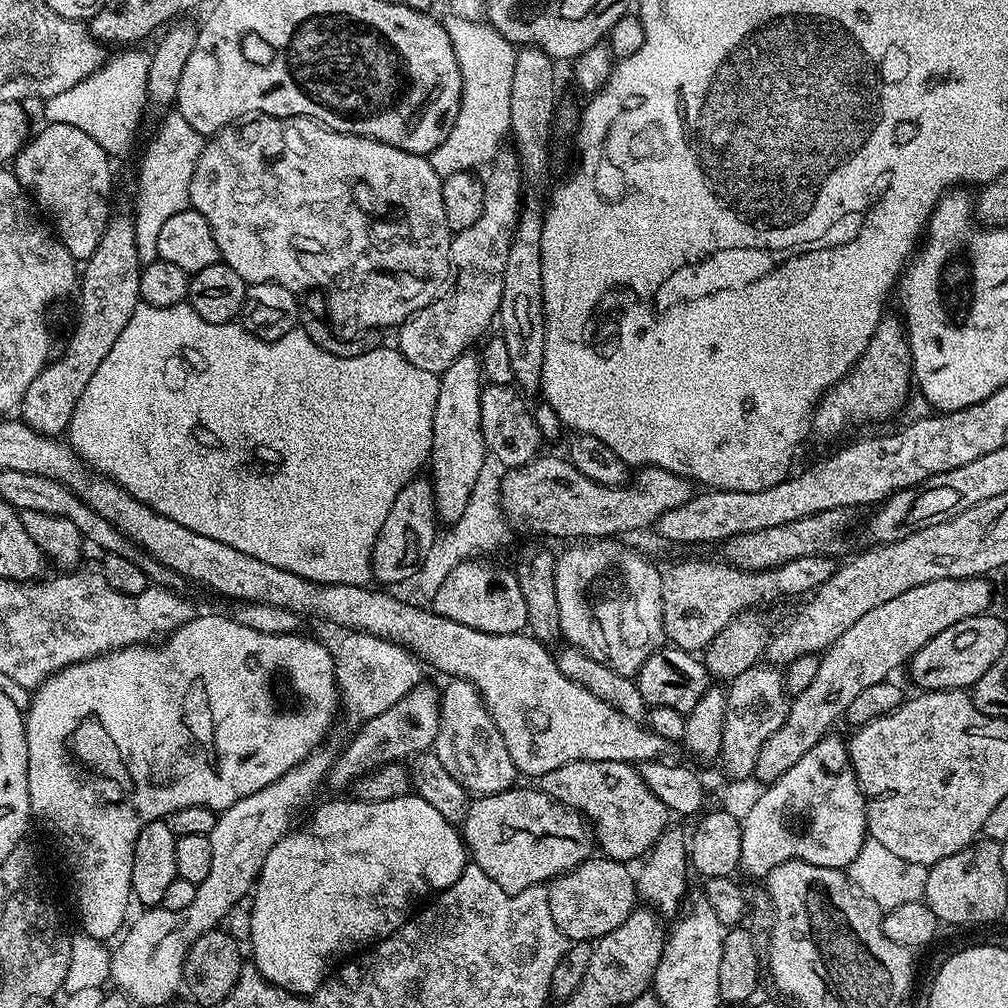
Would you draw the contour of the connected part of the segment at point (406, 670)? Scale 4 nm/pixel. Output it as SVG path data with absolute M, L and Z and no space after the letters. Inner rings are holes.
M348 632L334 648L336 661L336 687L338 700L345 712L355 722L363 722L390 710L406 694L421 683L421 661L407 648L369 632Z

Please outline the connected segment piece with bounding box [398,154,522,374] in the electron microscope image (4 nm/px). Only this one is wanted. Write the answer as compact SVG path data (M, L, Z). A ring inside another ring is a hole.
M508 154L505 160L502 159L495 161L496 169L484 180L482 218L478 218L474 226L453 235L450 258L454 275L450 287L399 325L399 350L406 362L414 362L418 370L430 370L437 374L444 372L450 362L469 351L473 347L472 343L476 339L479 341L497 319L504 259L508 245L512 243L512 231L516 228L522 207L518 161L512 154Z

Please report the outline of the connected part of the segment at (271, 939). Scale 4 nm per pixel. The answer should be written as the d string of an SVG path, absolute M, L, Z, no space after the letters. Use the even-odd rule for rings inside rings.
M409 794L386 802L332 799L336 800L322 805L305 828L289 831L266 854L251 893L251 963L270 983L305 998L324 983L328 956L342 951L348 943L371 946L393 936L413 915L416 900L454 886L466 863L466 845L457 825L442 818L420 796Z

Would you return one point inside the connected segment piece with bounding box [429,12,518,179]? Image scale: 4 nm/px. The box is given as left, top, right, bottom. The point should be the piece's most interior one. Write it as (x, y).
(485, 59)

